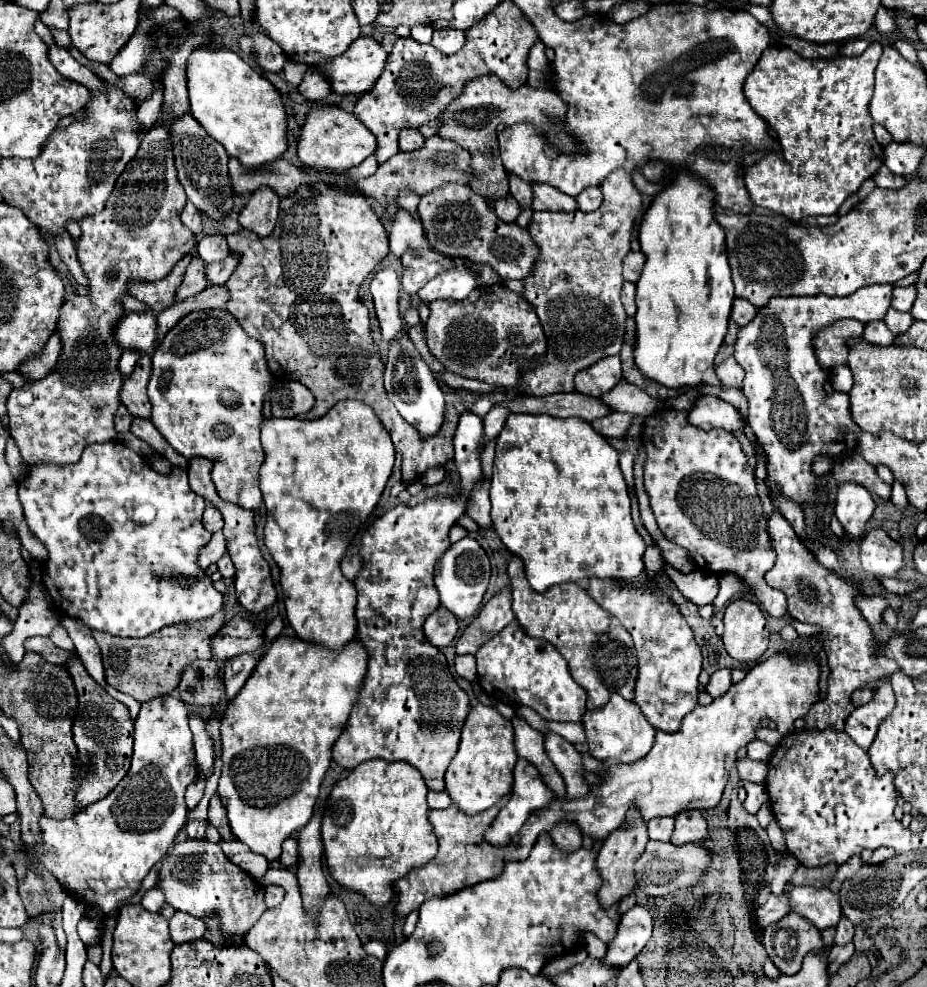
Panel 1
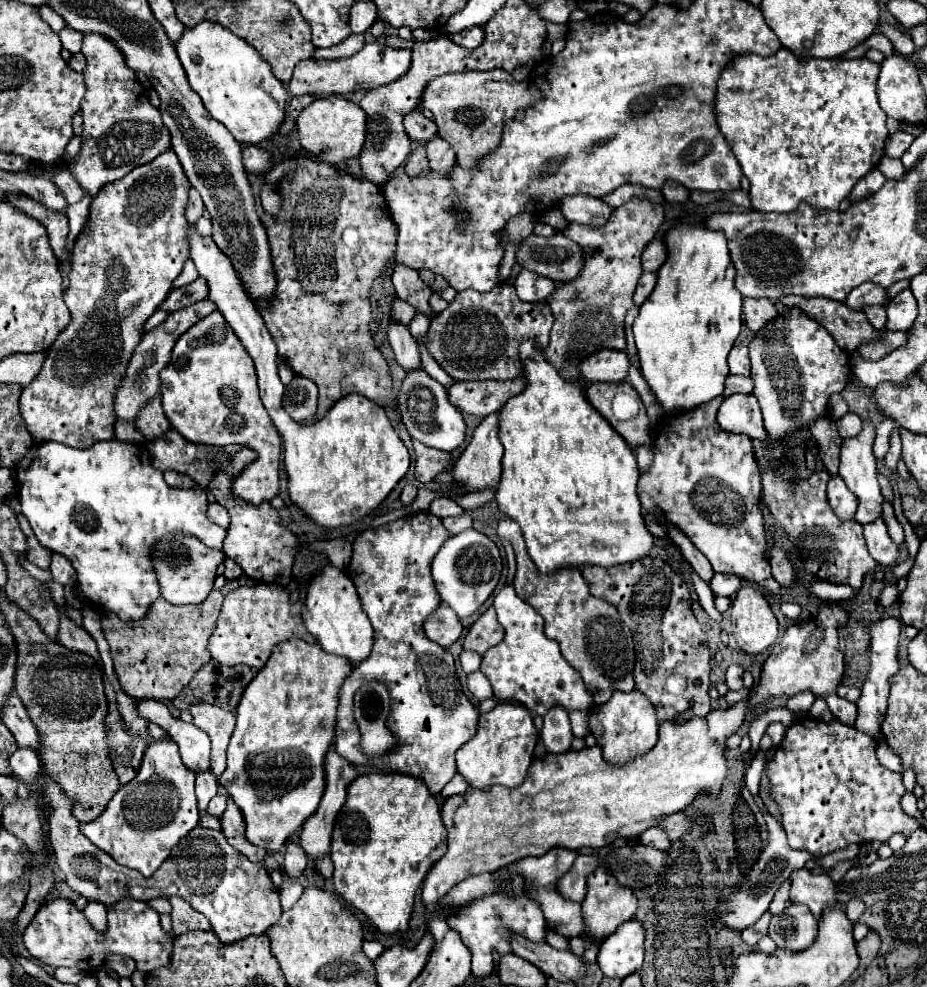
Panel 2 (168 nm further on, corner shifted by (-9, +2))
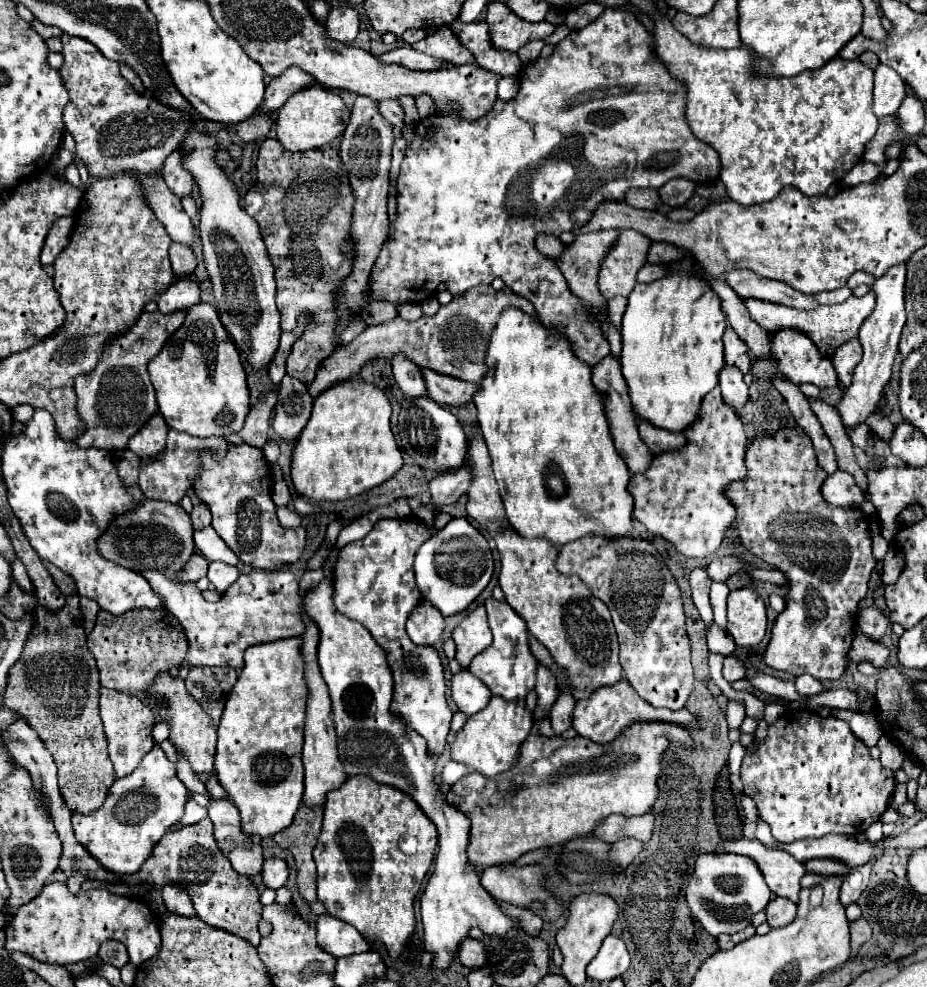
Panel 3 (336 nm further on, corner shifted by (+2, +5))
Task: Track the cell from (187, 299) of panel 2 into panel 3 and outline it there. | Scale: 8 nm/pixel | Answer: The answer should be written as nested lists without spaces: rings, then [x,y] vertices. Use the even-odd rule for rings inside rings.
[[[189,278],[175,280],[163,294],[157,296],[155,302],[163,314],[183,310],[183,308],[191,308],[191,306],[201,302],[199,300],[199,286]]]

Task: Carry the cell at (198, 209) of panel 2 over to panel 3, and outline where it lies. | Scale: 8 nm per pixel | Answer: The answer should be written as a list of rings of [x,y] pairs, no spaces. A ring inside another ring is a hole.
[[[173,152],[173,154],[167,156],[161,176],[163,176],[165,184],[169,186],[169,190],[175,196],[185,198],[185,196],[191,196],[193,194],[193,178],[191,178],[189,172],[185,172],[181,168],[181,160],[179,160],[179,154],[177,152]]]

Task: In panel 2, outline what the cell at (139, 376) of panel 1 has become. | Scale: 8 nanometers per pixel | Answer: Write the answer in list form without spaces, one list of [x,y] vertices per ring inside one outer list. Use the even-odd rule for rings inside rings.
[[[158,397],[152,399],[152,403],[148,403],[148,407],[144,407],[144,411],[140,411],[140,415],[136,419],[136,427],[144,435],[146,443],[156,441],[166,431],[170,431],[170,421],[164,415],[162,403],[160,403]]]

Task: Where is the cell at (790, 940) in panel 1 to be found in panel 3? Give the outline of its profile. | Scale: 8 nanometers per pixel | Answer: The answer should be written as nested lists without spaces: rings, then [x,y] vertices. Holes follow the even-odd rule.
[[[773,898],[767,904],[767,924],[771,928],[783,928],[789,922],[795,920],[797,914],[797,904],[793,904],[787,898]]]

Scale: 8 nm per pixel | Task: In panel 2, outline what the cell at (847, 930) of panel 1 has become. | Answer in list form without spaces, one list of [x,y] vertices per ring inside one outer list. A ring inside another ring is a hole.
[[[850,899],[846,903],[846,915],[852,923],[856,923],[860,919],[860,915],[864,913],[864,901],[862,899]]]

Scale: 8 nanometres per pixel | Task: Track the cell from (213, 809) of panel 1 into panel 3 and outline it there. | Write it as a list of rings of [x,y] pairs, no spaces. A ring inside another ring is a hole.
[[[223,798],[209,804],[209,814],[215,814],[215,840],[223,854],[231,860],[233,868],[241,874],[255,876],[263,866],[261,844],[241,832],[241,818],[237,806]]]

